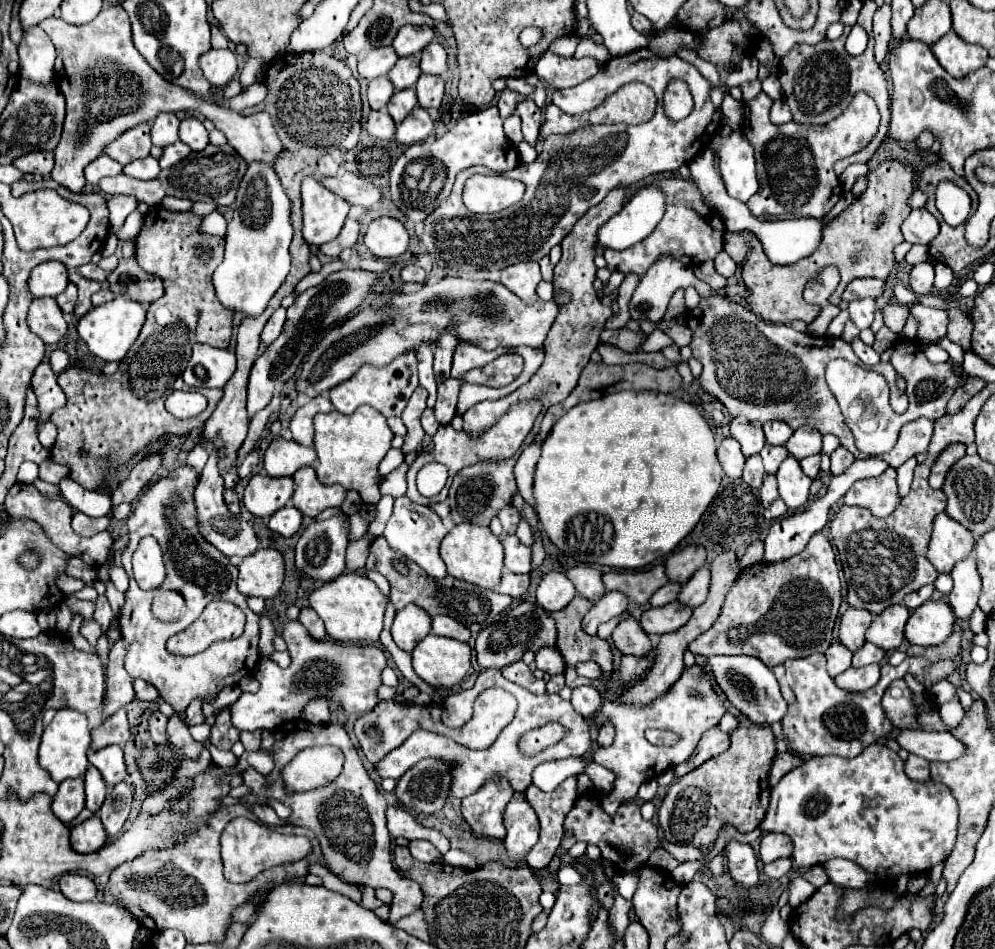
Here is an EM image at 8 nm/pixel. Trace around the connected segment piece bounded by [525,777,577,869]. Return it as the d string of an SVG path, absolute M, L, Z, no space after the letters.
M567 777L557 789L545 793L535 785L529 785L525 797L533 811L541 821L541 835L537 845L527 855L527 865L531 869L545 869L555 855L561 839L563 839L563 821L577 799L577 781L575 777Z

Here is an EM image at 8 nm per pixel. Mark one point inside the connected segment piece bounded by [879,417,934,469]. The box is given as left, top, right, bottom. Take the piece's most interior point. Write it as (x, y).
(913, 438)

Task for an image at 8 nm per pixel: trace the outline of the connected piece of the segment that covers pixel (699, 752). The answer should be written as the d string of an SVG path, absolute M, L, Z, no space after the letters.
M717 727L705 731L694 753L689 757L689 759L673 767L676 777L680 778L691 772L709 758L717 755L717 753L723 753L723 751L729 747L729 743L731 743L729 735L723 733L723 731L719 731Z

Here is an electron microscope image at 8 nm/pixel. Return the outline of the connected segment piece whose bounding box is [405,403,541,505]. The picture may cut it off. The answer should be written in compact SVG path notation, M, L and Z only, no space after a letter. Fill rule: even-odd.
M517 403L517 407L511 407L509 413L503 419L499 419L491 429L487 429L479 439L471 439L465 431L455 431L451 425L439 425L439 431L429 439L429 445L419 451L417 459L413 461L413 465L411 465L409 473L407 473L407 485L409 487L407 487L407 493L405 495L413 503L419 503L419 505L433 505L437 501L445 501L447 499L447 491L449 491L449 483L453 481L453 475L457 471L461 471L463 467L467 467L469 463L477 463L477 461L483 461L483 459L485 461L487 459L497 461L497 459L507 459L509 455L515 455L519 451L521 443L525 441L527 433L531 431L533 421L539 415L539 411L541 411L541 405L539 403ZM427 463L443 463L449 469L447 485L445 485L445 489L437 497L423 497L423 495L419 495L419 491L415 487L415 475Z

